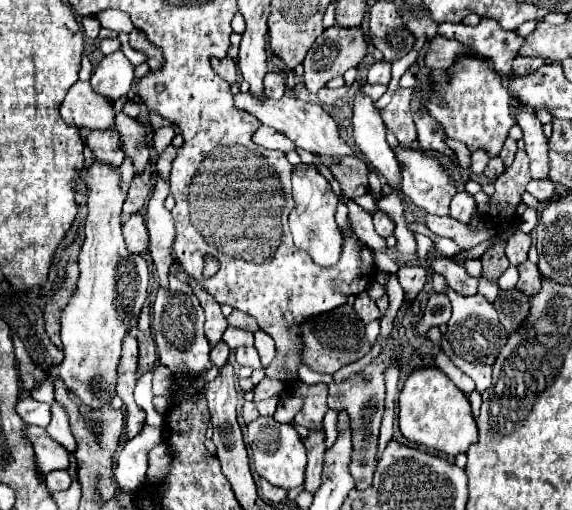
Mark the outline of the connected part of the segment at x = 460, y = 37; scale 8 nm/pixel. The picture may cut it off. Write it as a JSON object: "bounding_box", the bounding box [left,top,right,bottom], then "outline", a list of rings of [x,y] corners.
{"bounding_box":[438,18,524,78],"outline":[[[482,18],[476,26],[468,24],[438,24],[438,34],[444,38],[454,38],[462,44],[468,44],[474,48],[480,56],[492,58],[494,70],[502,78],[508,78],[512,74],[512,60],[518,54],[518,48],[524,38],[516,36],[514,32],[502,30],[494,20]]]}

